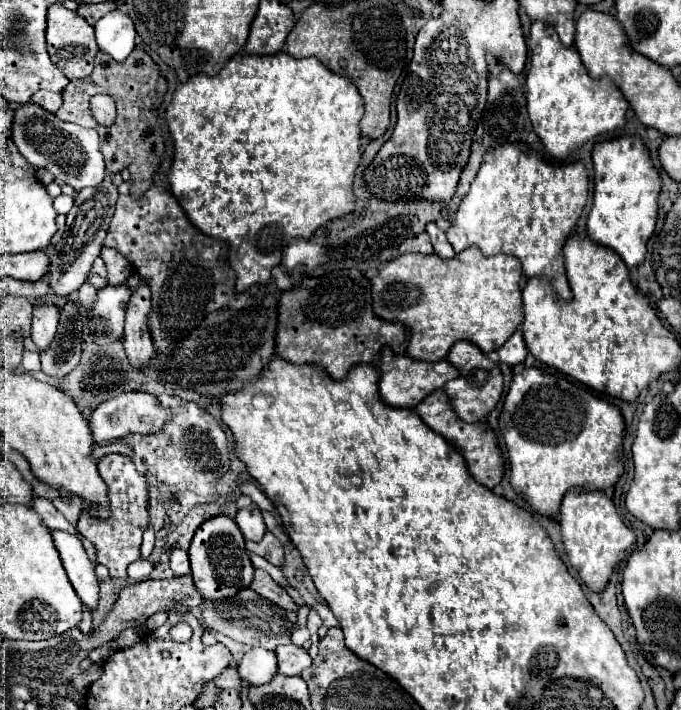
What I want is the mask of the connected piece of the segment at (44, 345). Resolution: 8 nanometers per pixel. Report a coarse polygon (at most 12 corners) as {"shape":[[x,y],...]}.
{"shape":[[34,305],[32,341],[52,343],[60,319],[56,305]]}

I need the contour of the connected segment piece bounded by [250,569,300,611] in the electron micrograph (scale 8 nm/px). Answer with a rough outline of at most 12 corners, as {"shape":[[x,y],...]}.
{"shape":[[256,569],[250,589],[286,611],[300,605],[272,577]]}

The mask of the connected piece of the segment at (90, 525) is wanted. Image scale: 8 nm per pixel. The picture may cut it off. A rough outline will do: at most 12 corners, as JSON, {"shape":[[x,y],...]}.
{"shape":[[126,455],[98,461],[112,517],[76,529],[110,577],[126,579],[148,527],[148,485]]}

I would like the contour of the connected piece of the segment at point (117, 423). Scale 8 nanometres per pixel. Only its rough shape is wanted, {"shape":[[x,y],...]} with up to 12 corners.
{"shape":[[120,393],[88,423],[98,445],[160,433],[172,411],[154,395]]}

